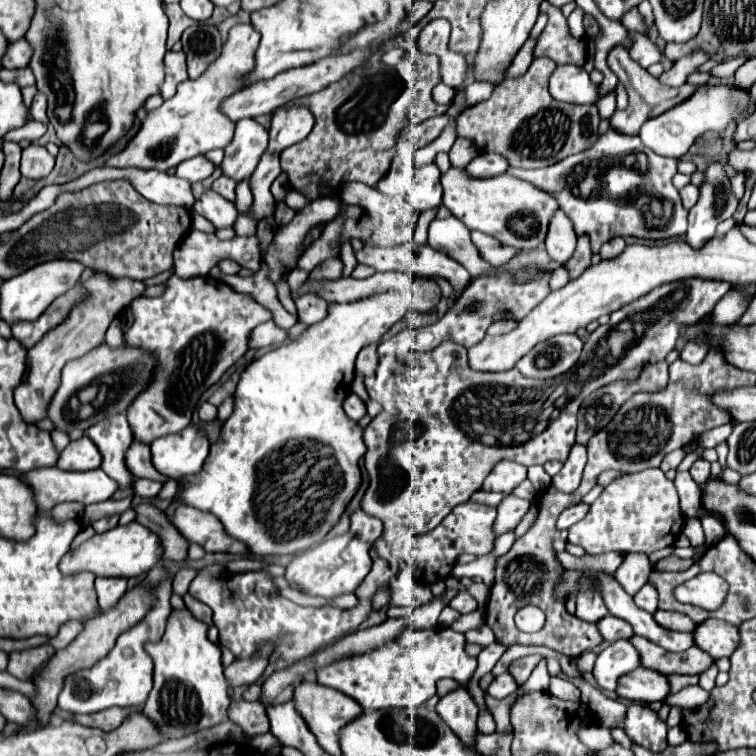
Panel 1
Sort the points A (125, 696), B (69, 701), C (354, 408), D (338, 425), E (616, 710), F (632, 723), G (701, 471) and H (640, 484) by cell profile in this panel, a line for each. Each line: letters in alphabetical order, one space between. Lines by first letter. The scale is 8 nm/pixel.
A B
C
D
E
F
G
H

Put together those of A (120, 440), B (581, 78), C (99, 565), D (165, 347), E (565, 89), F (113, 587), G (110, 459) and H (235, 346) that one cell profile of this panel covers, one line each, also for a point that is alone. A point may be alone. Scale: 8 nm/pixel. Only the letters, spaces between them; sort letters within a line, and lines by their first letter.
A G
B E
C
D H
F

